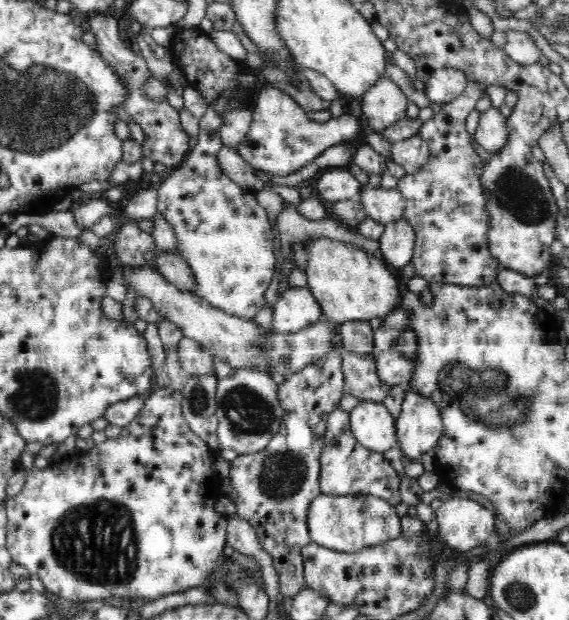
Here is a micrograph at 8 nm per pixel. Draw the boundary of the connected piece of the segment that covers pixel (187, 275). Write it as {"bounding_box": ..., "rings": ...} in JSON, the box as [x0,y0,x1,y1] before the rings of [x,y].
{"bounding_box":[154,251,195,291],"rings":[[[164,251],[155,259],[154,265],[168,282],[181,291],[191,291],[193,289],[195,278],[192,269],[178,253]]]}

